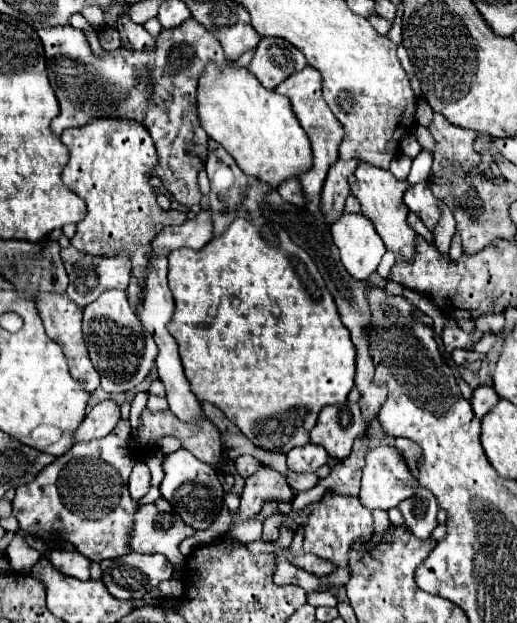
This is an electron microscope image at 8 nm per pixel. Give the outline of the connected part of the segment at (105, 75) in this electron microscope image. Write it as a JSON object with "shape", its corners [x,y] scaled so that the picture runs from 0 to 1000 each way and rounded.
{"shape":[[[366,29],[346,45],[315,48],[300,61],[304,80],[296,80],[296,87],[226,77],[203,83],[195,93],[176,83],[164,55],[137,42],[75,45],[72,58],[83,67],[95,128],[118,170],[114,186],[99,196],[103,212],[118,215],[118,209],[133,202],[157,202],[157,196],[172,196],[172,189],[188,189],[188,183],[265,189],[304,234],[308,266],[300,283],[315,289],[315,299],[346,327],[385,327],[381,276],[397,266],[404,218],[381,186],[381,128],[400,100],[435,100],[431,77],[416,55],[397,48],[377,29]]]}

